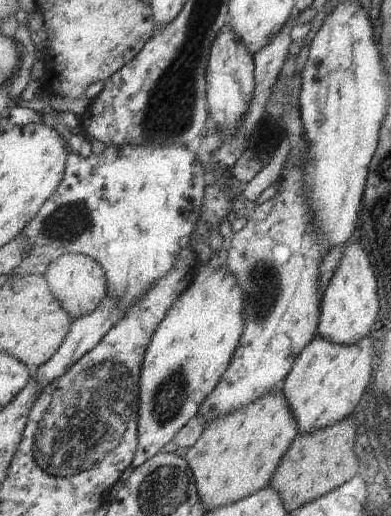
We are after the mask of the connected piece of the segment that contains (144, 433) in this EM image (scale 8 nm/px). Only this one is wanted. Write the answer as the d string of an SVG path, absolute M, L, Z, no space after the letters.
M208 263L196 274L194 280L167 310L167 315L157 326L156 332L144 353L140 369L138 403L138 444L131 469L139 467L159 453L177 432L185 427L193 416L198 415L199 406L217 387L227 371L235 349L244 330L244 292L227 267L213 268Z

